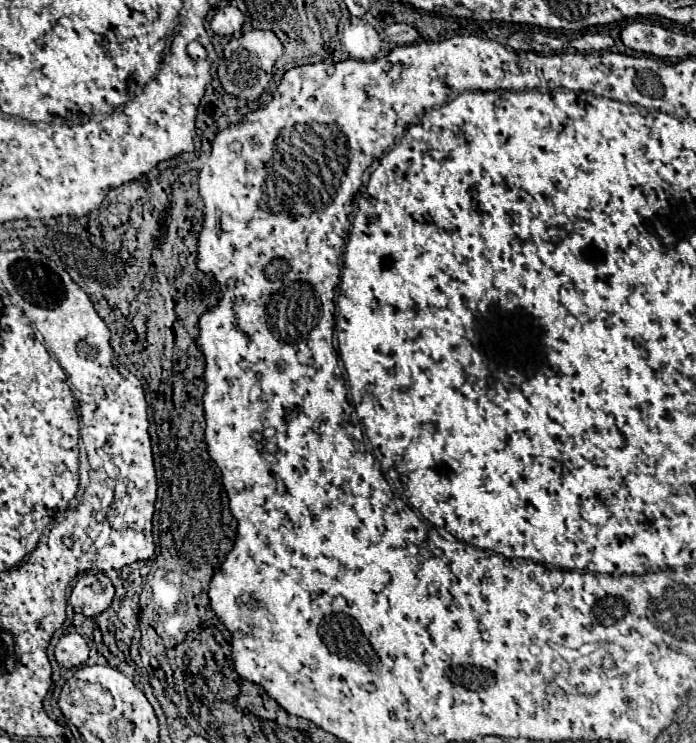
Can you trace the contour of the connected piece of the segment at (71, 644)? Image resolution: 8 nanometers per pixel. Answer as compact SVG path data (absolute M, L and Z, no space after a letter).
M68 633L68 635L62 635L58 645L56 645L56 661L66 667L66 669L72 669L72 667L78 667L82 663L86 663L88 659L88 645L86 641L78 635L78 633Z

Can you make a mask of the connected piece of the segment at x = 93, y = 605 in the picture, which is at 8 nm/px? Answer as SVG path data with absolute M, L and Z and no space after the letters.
M86 573L72 589L70 603L76 613L96 617L110 607L114 599L114 585L104 573Z

